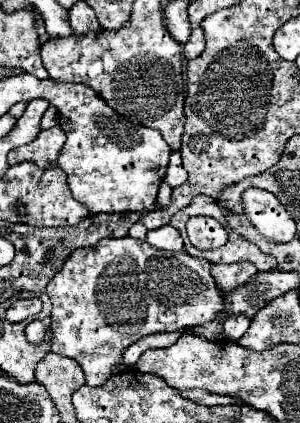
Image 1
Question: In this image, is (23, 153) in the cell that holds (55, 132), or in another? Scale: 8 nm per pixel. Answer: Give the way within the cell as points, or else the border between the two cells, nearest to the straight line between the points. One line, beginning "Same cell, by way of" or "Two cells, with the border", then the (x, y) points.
Same cell, by way of (42, 144)

